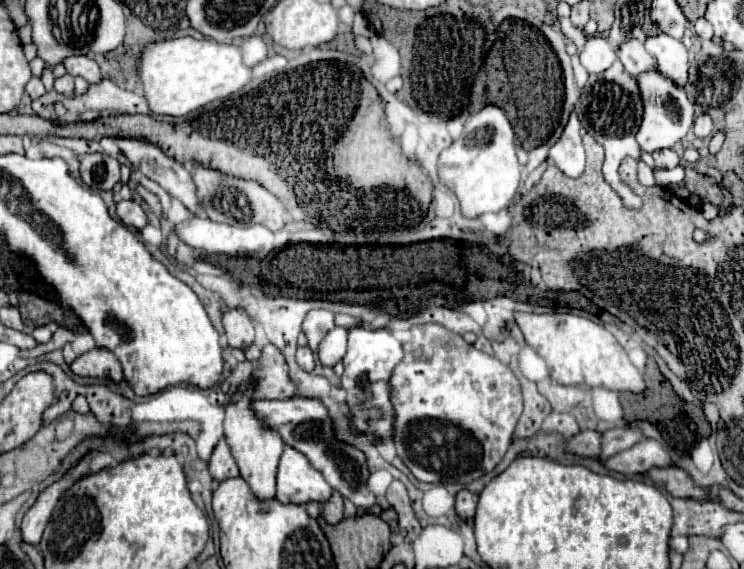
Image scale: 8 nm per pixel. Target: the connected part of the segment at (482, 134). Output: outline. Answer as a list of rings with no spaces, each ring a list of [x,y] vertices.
[[[486,105],[470,115],[462,137],[442,151],[438,175],[456,193],[466,217],[478,217],[488,211],[496,213],[508,207],[520,183],[520,163],[516,159],[512,125],[500,107]]]

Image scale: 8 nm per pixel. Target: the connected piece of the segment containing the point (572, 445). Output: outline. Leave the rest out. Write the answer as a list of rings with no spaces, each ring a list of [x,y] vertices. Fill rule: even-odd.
[[[580,431],[578,435],[574,435],[568,445],[566,451],[576,453],[576,455],[584,455],[584,457],[598,457],[602,451],[602,433],[598,431]]]

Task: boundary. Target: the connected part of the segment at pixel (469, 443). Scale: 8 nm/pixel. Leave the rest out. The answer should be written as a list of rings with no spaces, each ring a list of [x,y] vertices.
[[[438,323],[414,325],[410,333],[412,339],[404,343],[404,359],[394,367],[388,381],[394,405],[396,453],[418,481],[466,485],[492,471],[512,443],[512,433],[522,413],[520,383],[508,365],[494,355],[474,349],[470,343],[464,347],[464,339],[458,333]]]

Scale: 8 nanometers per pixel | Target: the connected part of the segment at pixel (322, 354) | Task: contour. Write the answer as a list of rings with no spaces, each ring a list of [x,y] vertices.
[[[342,327],[332,329],[320,343],[318,357],[322,365],[334,367],[338,361],[342,361],[347,351],[348,332]]]

